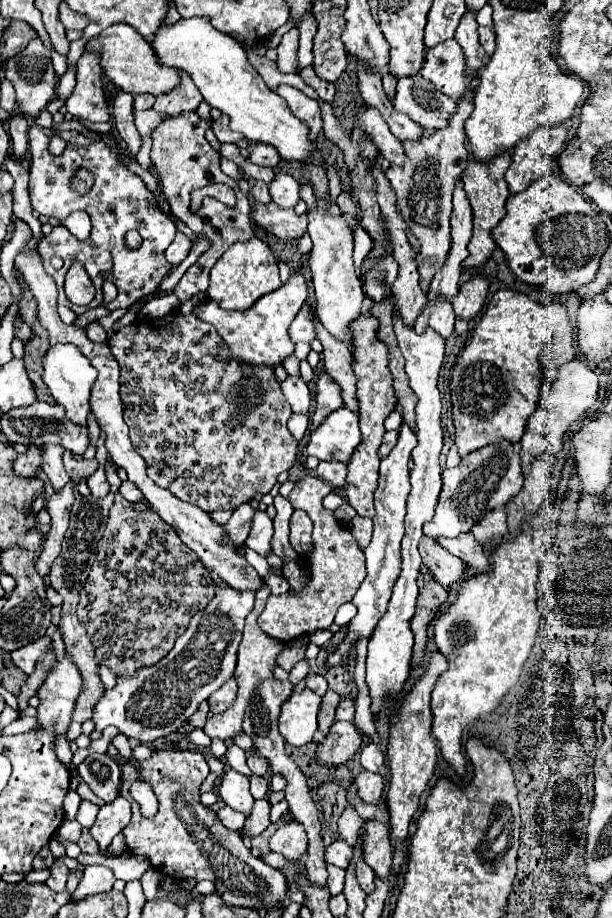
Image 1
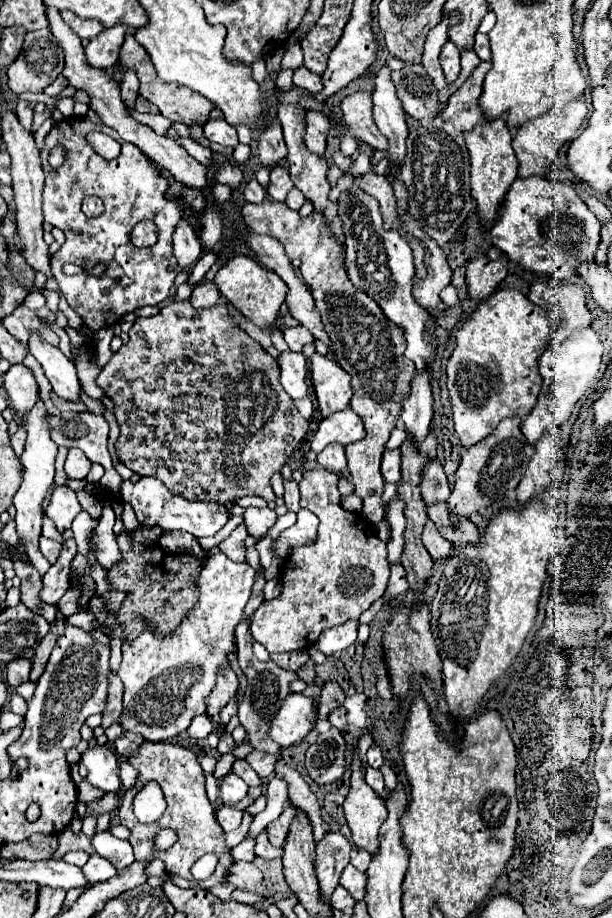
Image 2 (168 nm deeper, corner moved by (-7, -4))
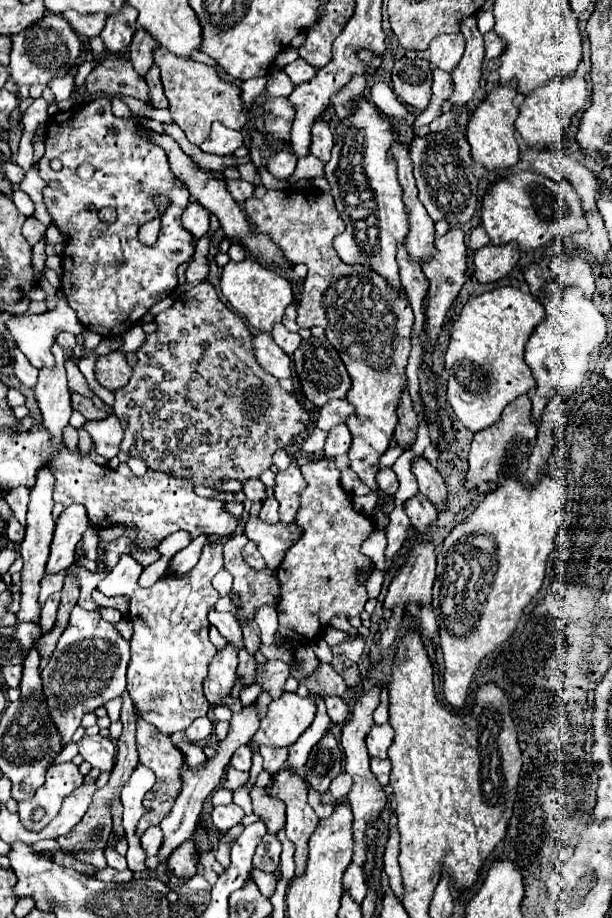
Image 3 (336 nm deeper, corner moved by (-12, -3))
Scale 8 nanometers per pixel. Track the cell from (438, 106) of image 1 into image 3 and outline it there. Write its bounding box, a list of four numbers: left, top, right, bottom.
[392,57,432,111]

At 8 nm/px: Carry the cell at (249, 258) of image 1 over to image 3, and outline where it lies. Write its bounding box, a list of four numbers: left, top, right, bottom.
[220,257,294,333]

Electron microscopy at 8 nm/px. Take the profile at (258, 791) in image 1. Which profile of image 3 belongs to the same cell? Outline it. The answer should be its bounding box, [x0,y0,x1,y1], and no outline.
[230,745,252,771]

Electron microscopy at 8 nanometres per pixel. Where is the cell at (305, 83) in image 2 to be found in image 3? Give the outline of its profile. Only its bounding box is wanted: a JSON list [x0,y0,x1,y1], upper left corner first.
[284,57,316,85]

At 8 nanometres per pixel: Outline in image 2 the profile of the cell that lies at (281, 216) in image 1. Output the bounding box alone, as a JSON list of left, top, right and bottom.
[241,194,415,524]

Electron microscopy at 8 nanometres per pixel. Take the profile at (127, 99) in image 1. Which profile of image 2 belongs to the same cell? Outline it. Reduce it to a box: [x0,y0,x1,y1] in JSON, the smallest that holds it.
[121,70,139,104]

